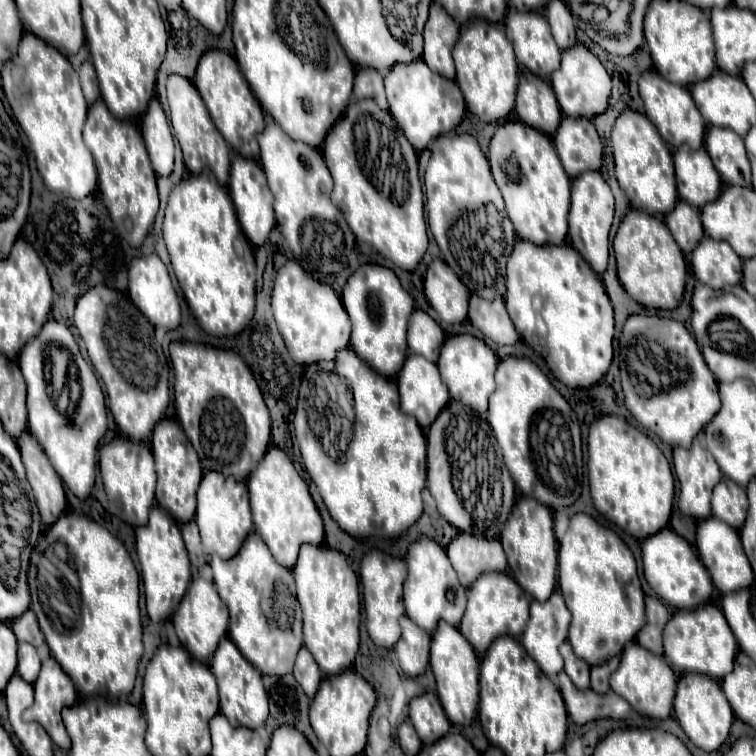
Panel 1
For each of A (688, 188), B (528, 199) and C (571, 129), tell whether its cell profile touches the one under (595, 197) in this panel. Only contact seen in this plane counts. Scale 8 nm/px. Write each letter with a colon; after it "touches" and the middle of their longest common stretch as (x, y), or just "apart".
A: apart
B: touches (568, 211)
C: touches (583, 173)

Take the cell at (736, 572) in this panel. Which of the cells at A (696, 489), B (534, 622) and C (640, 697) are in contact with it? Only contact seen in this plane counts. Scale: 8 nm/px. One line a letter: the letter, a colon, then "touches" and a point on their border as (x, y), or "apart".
A: touches (706, 518)
B: apart
C: apart

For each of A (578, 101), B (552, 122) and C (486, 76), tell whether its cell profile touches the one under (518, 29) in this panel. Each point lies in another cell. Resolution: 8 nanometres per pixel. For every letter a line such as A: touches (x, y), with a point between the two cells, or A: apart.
A: touches (558, 68)
B: touches (534, 74)
C: touches (511, 46)

